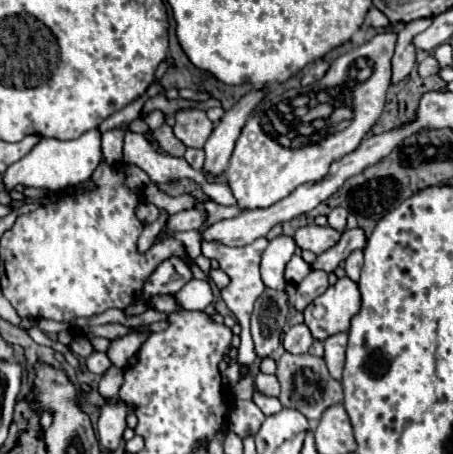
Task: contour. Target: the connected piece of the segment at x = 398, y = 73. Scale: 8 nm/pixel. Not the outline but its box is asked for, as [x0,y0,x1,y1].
[393,19,431,83]

